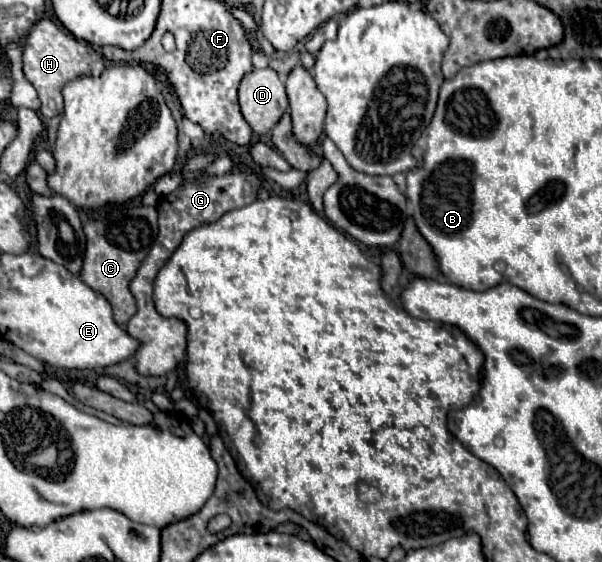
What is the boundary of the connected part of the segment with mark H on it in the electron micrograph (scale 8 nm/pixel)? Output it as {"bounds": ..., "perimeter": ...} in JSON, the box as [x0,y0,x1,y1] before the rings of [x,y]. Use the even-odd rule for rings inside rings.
{"bounds":[24,18,104,118],"perimeter":[[[42,18],[26,36],[24,42],[24,76],[36,88],[42,104],[42,116],[52,118],[62,114],[62,88],[66,82],[80,74],[102,74],[104,60],[85,40],[77,39],[68,32],[62,32],[50,18]]]}

